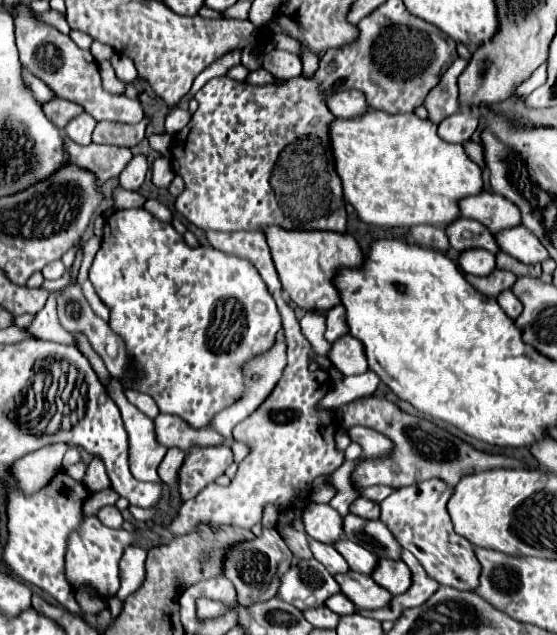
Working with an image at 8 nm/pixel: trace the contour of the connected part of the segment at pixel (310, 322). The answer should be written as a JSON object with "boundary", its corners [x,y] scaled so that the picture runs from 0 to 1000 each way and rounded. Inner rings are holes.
{"boundary":[[[553,488],[546,494],[546,501],[539,504],[539,513],[542,513],[542,523],[549,526],[553,539],[560,542],[564,554],[571,561],[582,561],[589,564],[589,554],[592,554],[592,539],[582,535],[582,523],[585,523],[585,494],[578,498],[582,491],[578,488]]]}

